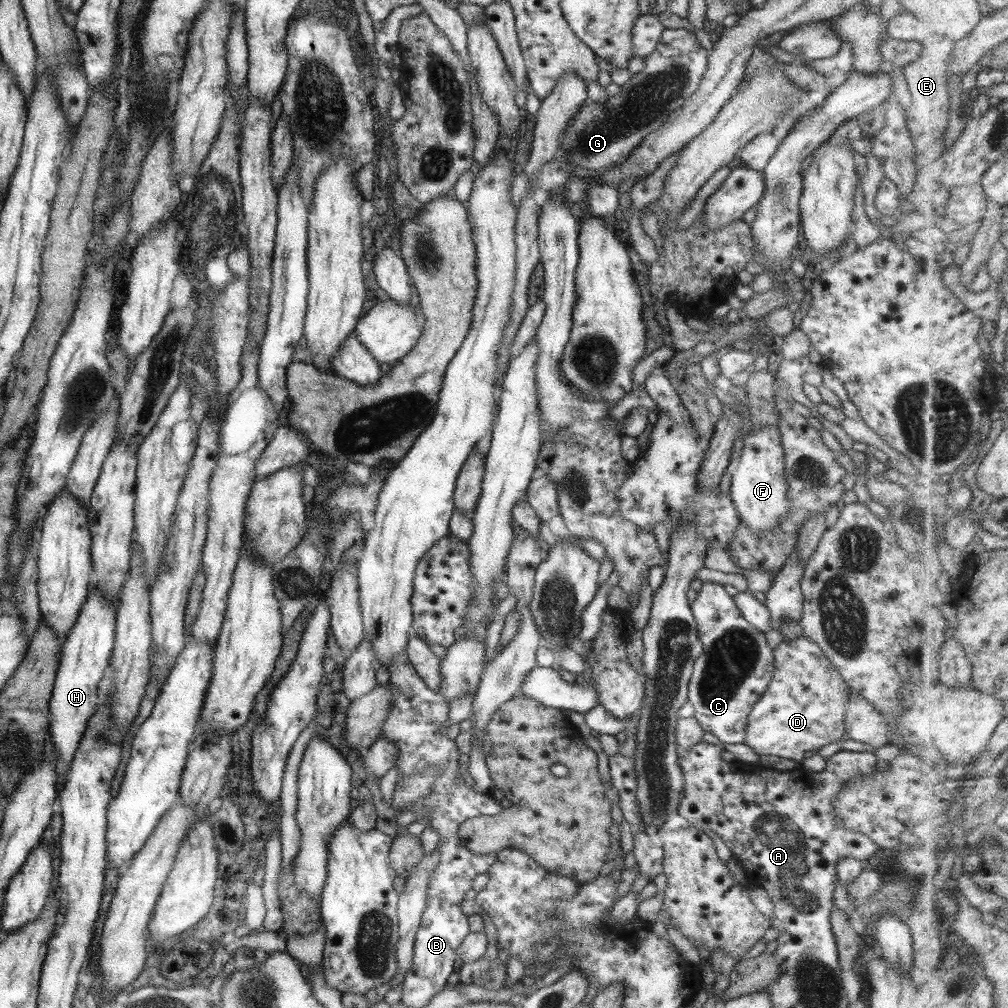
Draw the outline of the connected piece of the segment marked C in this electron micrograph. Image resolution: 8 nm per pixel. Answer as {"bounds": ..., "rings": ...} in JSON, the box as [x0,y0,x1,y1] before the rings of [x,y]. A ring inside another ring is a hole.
{"bounds":[686,582,774,744],"rings":[[[707,582],[702,584],[696,599],[689,604],[702,645],[702,653],[692,664],[686,701],[693,707],[692,718],[697,720],[701,730],[713,734],[721,744],[743,743],[749,712],[765,692],[774,671],[772,650],[767,646],[764,634],[744,620],[732,598],[720,585]]]}

